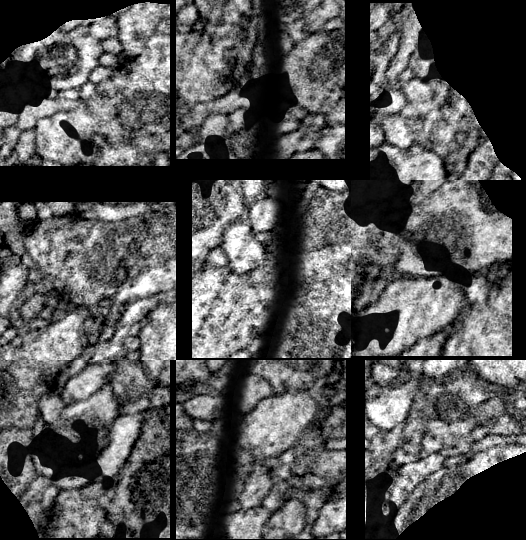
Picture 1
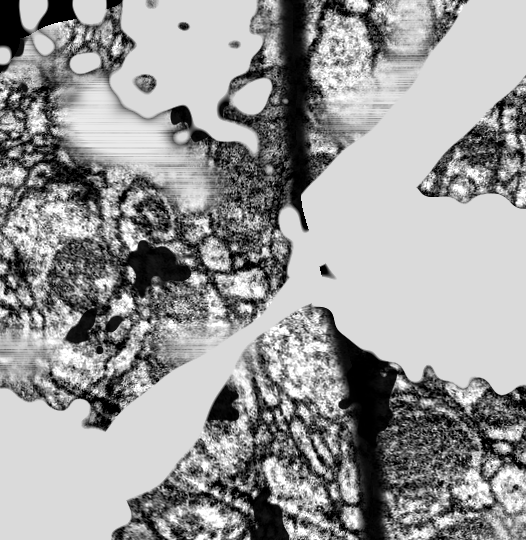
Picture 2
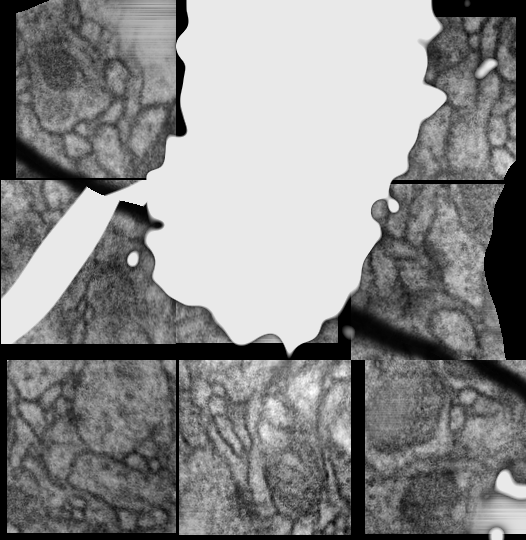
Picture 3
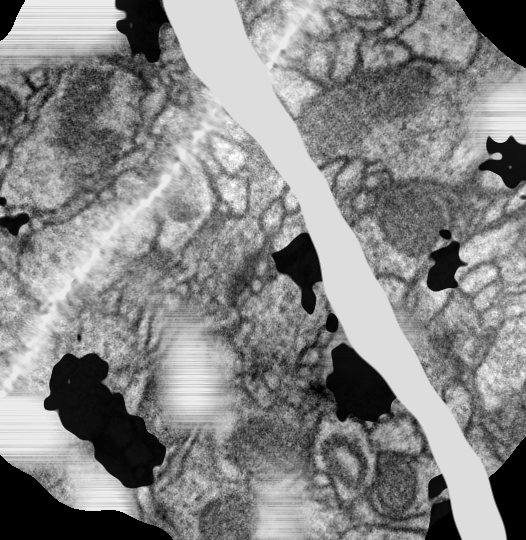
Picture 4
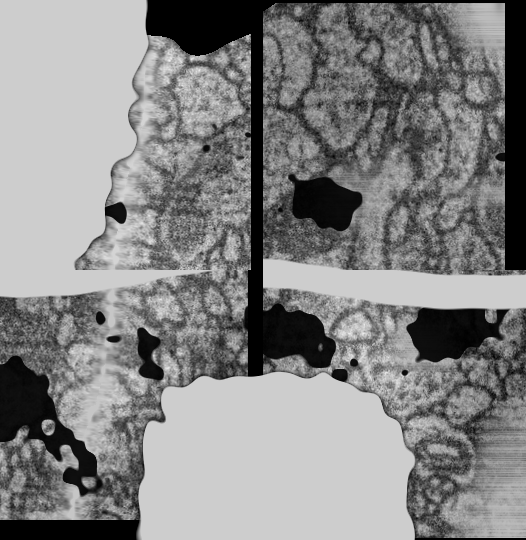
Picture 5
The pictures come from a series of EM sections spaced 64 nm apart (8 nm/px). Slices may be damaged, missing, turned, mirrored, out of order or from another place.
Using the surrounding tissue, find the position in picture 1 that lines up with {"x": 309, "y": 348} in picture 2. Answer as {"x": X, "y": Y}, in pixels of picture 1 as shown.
{"x": 207, "y": 312}

